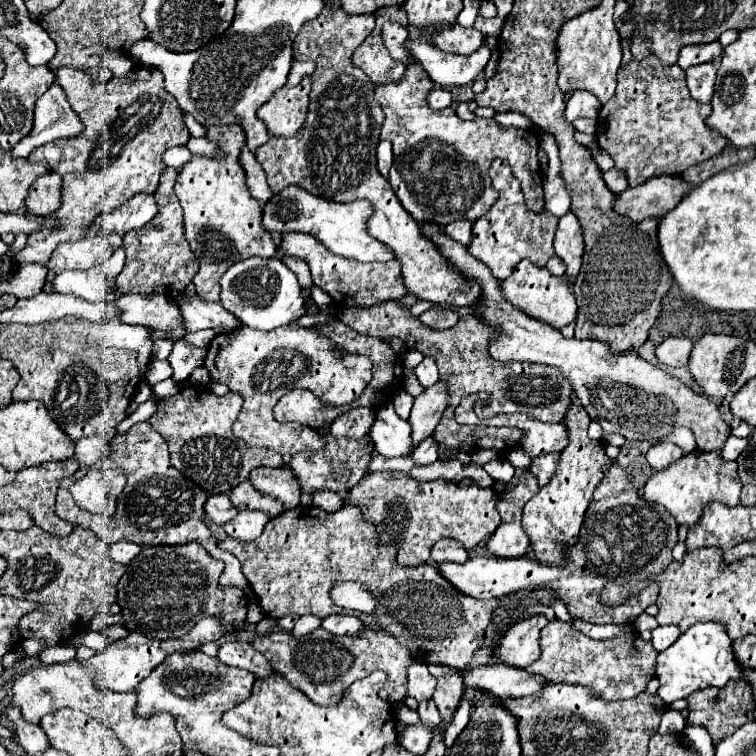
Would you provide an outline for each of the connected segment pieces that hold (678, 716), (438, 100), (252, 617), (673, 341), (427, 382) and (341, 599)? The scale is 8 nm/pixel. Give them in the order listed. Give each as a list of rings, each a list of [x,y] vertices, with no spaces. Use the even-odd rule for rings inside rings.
[[[670,709],[662,715],[662,723],[660,723],[660,733],[682,733],[684,729],[684,717],[682,713]]]
[[[442,87],[432,89],[432,93],[430,93],[430,97],[428,97],[428,105],[430,105],[432,109],[446,109],[446,107],[450,107],[450,103],[452,103],[450,91],[446,91],[446,89],[442,89]]]
[[[250,595],[246,621],[248,621],[248,623],[252,623],[252,625],[256,625],[260,619],[264,619],[264,613],[262,613],[262,609],[260,609],[260,605],[258,605],[258,601],[256,601],[256,597],[254,597],[254,595]]]
[[[668,337],[664,343],[656,347],[656,357],[660,363],[668,367],[684,367],[688,365],[692,345],[694,343],[686,337]]]
[[[424,357],[422,363],[414,369],[414,375],[422,387],[432,387],[440,377],[438,377],[438,367],[432,357]]]
[[[342,581],[334,583],[334,589],[330,589],[330,597],[340,607],[350,607],[354,611],[374,613],[376,611],[376,599],[370,595],[364,583],[358,581]]]

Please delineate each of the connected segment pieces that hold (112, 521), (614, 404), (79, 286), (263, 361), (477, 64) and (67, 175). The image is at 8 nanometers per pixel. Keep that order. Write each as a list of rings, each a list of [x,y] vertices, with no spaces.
[[[136,423],[128,433],[116,435],[110,445],[114,449],[114,455],[120,455],[120,467],[126,469],[128,473],[126,491],[122,491],[114,517],[98,517],[98,515],[90,517],[90,513],[82,513],[82,509],[78,509],[74,501],[70,501],[68,489],[74,481],[78,481],[78,477],[84,475],[84,471],[78,471],[76,475],[60,481],[54,507],[58,517],[74,525],[90,527],[96,533],[96,537],[106,545],[116,541],[134,541],[136,545],[150,547],[150,545],[182,545],[198,541],[216,559],[226,563],[226,569],[220,577],[222,585],[240,587],[242,591],[246,591],[246,595],[250,595],[252,591],[240,569],[240,561],[234,559],[228,551],[216,547],[216,539],[204,521],[204,503],[208,499],[208,493],[198,485],[194,485],[194,481],[178,473],[178,469],[174,469],[174,465],[170,463],[168,445],[164,437],[160,437],[154,429],[150,429],[148,423]]]
[[[422,225],[424,235],[438,245],[442,255],[466,277],[482,285],[482,301],[478,307],[470,309],[470,313],[484,317],[484,321],[494,325],[494,331],[500,333],[500,337],[490,343],[490,355],[496,361],[530,361],[562,369],[574,385],[576,397],[588,411],[590,419],[598,421],[606,433],[620,433],[628,441],[660,441],[676,427],[688,427],[694,433],[700,451],[718,451],[724,447],[732,427],[720,417],[718,407],[708,397],[694,393],[680,379],[670,377],[632,351],[612,353],[604,341],[580,341],[576,337],[566,339],[558,329],[530,317],[504,299],[500,281],[492,277],[492,273],[468,253],[468,249],[454,245],[454,241],[450,241],[444,233],[438,233],[438,229],[440,227],[436,225]]]
[[[116,249],[114,255],[88,271],[62,271],[52,281],[54,293],[66,293],[76,295],[84,301],[116,301],[114,293],[114,281],[124,265],[124,249]]]
[[[242,327],[242,329],[234,331],[234,333],[222,333],[222,335],[216,335],[216,337],[212,339],[212,343],[210,343],[210,347],[208,347],[208,357],[206,357],[204,365],[208,367],[212,381],[216,381],[216,383],[226,383],[226,385],[230,387],[230,391],[240,393],[240,395],[244,397],[244,407],[242,407],[242,411],[240,411],[238,419],[234,421],[232,431],[234,431],[234,435],[236,435],[236,437],[244,439],[248,445],[252,445],[252,447],[266,447],[266,449],[278,451],[280,455],[294,455],[294,453],[300,453],[300,451],[306,451],[306,449],[322,449],[322,447],[324,447],[325,441],[316,429],[311,429],[306,426],[298,427],[298,423],[295,422],[280,423],[274,419],[274,405],[278,403],[278,399],[280,399],[282,395],[286,395],[288,391],[292,391],[292,389],[300,389],[300,369],[298,369],[298,371],[294,369],[296,357],[298,357],[300,353],[304,355],[304,357],[302,357],[302,367],[300,367],[300,369],[306,369],[306,371],[302,373],[302,387],[304,387],[304,389],[314,391],[314,393],[316,393],[318,397],[322,397],[322,401],[326,401],[326,403],[332,403],[332,405],[348,405],[348,403],[352,403],[352,401],[354,401],[354,399],[356,399],[356,397],[358,397],[358,395],[366,389],[366,385],[370,383],[370,373],[372,373],[370,359],[366,359],[364,355],[350,355],[350,353],[344,353],[344,351],[342,351],[342,349],[338,349],[338,347],[336,347],[336,345],[334,345],[334,343],[332,343],[326,335],[322,335],[322,333],[320,333],[320,331],[316,331],[316,329],[306,329],[306,327],[282,327],[282,329],[274,329],[274,331],[270,331],[270,333],[262,333],[262,331],[258,331],[258,329]]]
[[[485,38],[480,49],[468,56],[438,51],[434,45],[420,39],[408,39],[404,43],[404,49],[412,57],[412,61],[422,65],[428,77],[442,87],[460,87],[472,82],[491,57]]]
[[[134,63],[126,77],[114,77],[106,101],[80,113],[80,119],[86,125],[84,133],[42,145],[30,155],[30,161],[50,161],[54,171],[64,179],[62,205],[54,213],[62,227],[28,237],[26,247],[16,255],[18,265],[46,265],[52,251],[62,241],[78,241],[88,235],[96,215],[120,207],[138,193],[154,193],[160,175],[166,169],[162,161],[164,151],[176,145],[186,145],[190,139],[190,131],[184,125],[184,113],[176,99],[164,89],[162,73],[156,67],[142,63]]]

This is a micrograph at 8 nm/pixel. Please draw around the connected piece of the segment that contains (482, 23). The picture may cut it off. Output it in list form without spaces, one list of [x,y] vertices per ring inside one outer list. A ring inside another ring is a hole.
[[[476,17],[476,21],[474,21],[474,29],[478,29],[480,33],[484,33],[484,35],[496,35],[498,37],[498,33],[500,33],[500,29],[502,29],[502,19],[500,17],[494,17],[494,19],[484,19],[484,17]]]

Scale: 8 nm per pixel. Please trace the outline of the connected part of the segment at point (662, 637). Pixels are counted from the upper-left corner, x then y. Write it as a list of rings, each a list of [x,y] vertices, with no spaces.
[[[676,625],[656,627],[656,629],[652,631],[652,645],[654,645],[654,649],[660,653],[660,651],[668,649],[678,637],[680,637],[680,629],[678,629]]]

